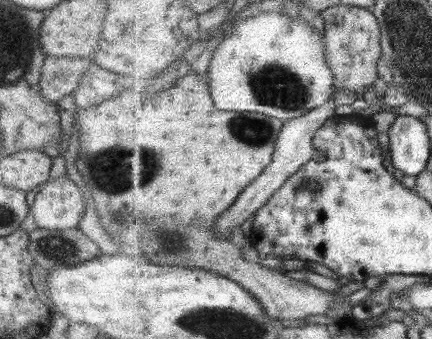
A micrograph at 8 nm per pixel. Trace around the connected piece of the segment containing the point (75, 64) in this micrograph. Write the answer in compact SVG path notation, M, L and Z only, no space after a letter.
M46 56L40 78L40 93L52 103L78 88L86 70L95 63L95 58L70 58Z

